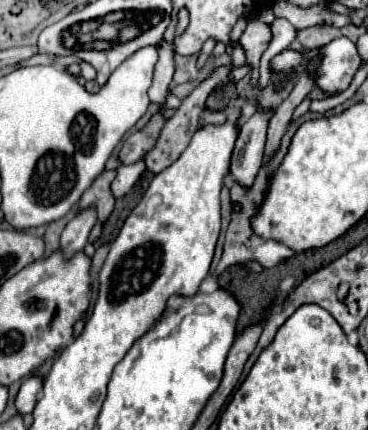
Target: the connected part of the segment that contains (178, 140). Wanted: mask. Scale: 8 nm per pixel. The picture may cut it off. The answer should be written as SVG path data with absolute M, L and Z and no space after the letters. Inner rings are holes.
M226 66L226 68L220 68L212 78L204 80L202 84L198 84L198 86L192 90L192 94L182 100L180 108L176 110L176 114L174 114L170 120L166 120L166 124L164 124L164 128L162 128L162 132L160 132L156 144L154 144L154 148L152 148L152 150L148 152L148 156L146 156L146 168L148 168L148 170L152 170L154 174L158 174L158 172L162 172L166 166L170 166L172 162L178 160L178 154L182 154L182 150L190 144L190 138L192 138L194 132L196 132L196 126L198 126L200 116L202 116L202 112L204 112L204 102L206 102L208 94L212 92L214 86L218 86L220 82L226 82L228 72L230 72L228 66Z

